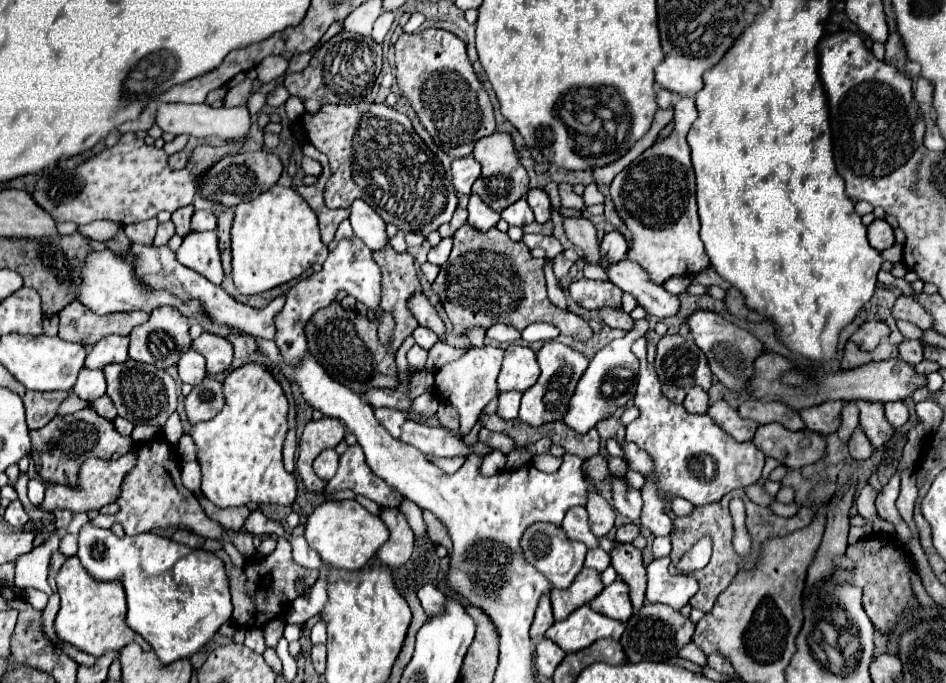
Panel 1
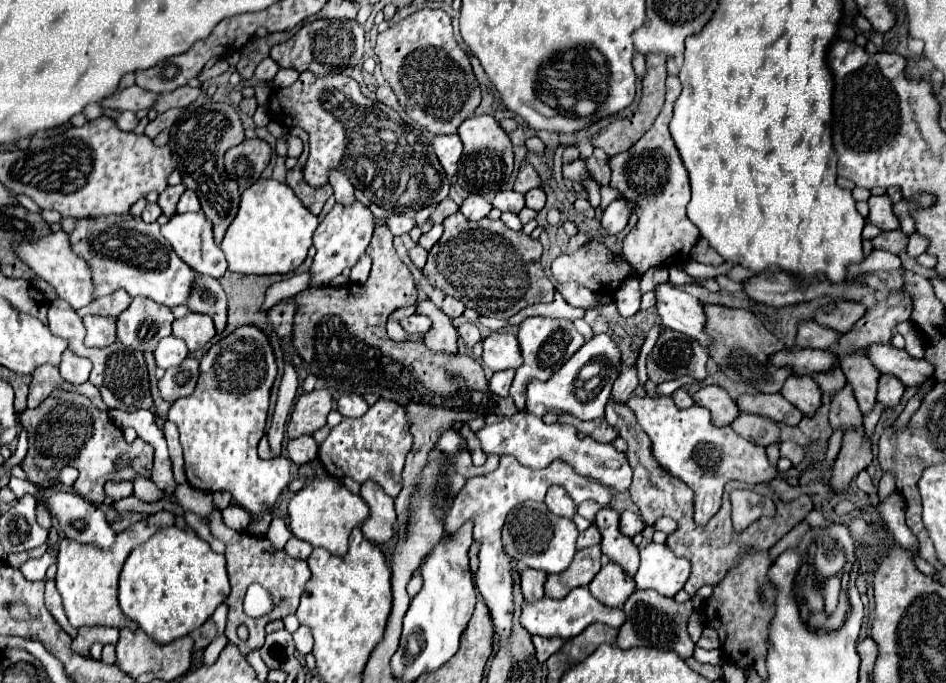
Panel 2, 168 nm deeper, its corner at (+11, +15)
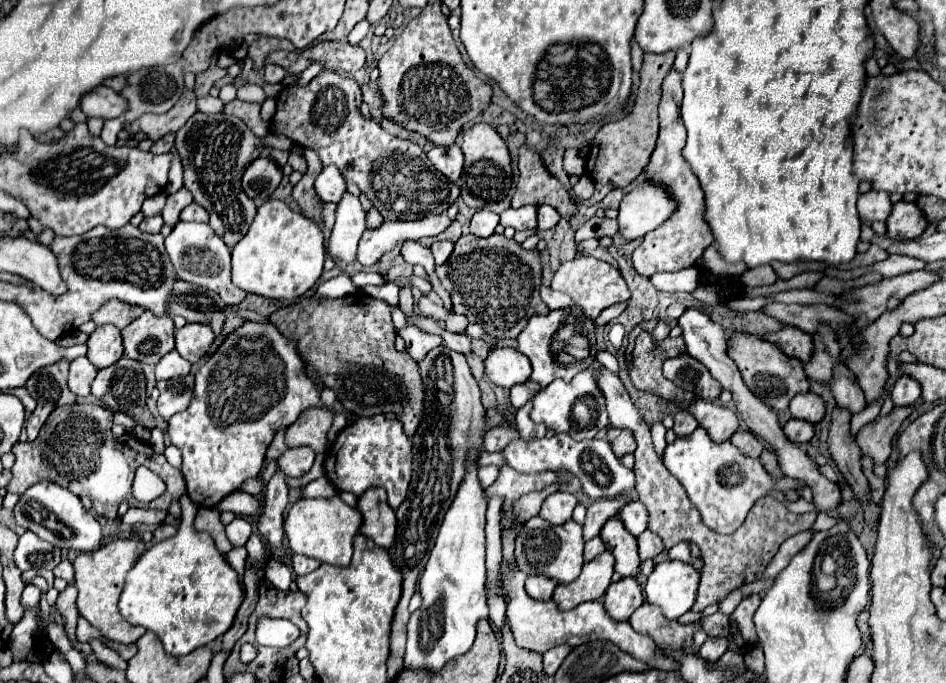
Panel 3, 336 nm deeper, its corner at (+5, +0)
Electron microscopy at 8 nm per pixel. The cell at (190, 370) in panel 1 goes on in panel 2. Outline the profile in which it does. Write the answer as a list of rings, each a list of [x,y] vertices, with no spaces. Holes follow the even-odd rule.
[[[165,337],[159,341],[157,349],[153,351],[153,357],[155,357],[155,363],[157,367],[161,369],[167,369],[167,367],[173,367],[173,365],[181,365],[181,361],[187,357],[187,345],[177,339],[177,337]]]

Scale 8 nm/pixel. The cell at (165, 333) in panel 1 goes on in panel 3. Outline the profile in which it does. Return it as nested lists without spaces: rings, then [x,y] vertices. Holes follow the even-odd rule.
[[[143,312],[121,334],[123,334],[125,356],[127,358],[133,358],[137,362],[143,362],[143,364],[157,364],[167,352],[171,352],[175,348],[175,326],[169,316],[157,318],[151,312]]]

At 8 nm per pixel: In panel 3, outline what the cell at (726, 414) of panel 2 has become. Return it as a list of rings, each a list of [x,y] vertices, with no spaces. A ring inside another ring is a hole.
[[[695,400],[691,404],[685,402],[685,408],[695,414],[701,428],[705,428],[713,442],[725,442],[739,428],[739,418],[733,410],[719,406],[707,400]]]

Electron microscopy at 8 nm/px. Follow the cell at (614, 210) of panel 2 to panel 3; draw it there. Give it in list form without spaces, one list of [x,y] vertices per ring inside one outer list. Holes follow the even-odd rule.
[[[641,184],[629,192],[619,206],[619,234],[625,240],[643,238],[647,232],[661,226],[675,210],[671,196],[651,184]]]

